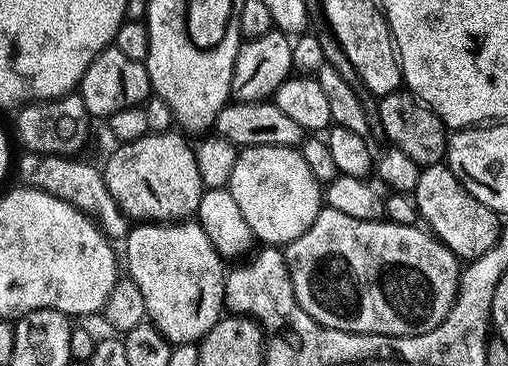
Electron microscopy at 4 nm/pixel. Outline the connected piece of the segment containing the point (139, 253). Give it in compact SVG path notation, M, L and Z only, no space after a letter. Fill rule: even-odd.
M147 222L134 228L137 229L134 232L132 229L124 241L125 260L129 263L127 276L142 295L146 317L173 344L200 341L202 336L206 336L217 325L223 315L226 265L211 246L201 225L196 222Z

